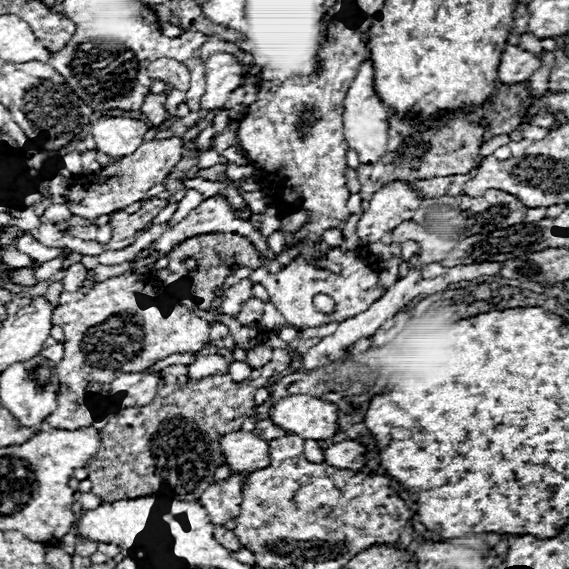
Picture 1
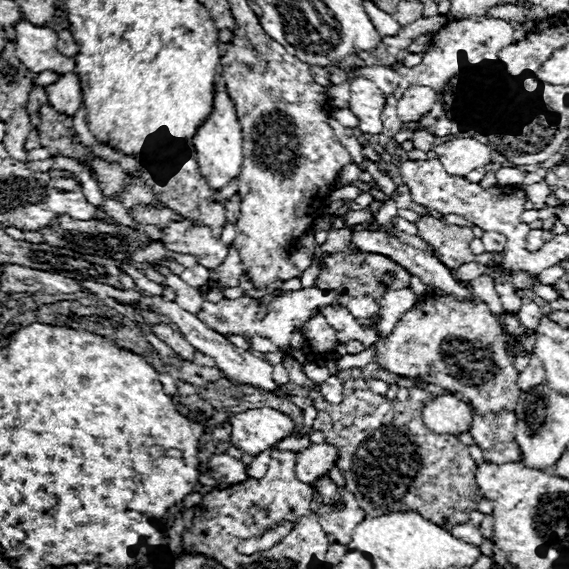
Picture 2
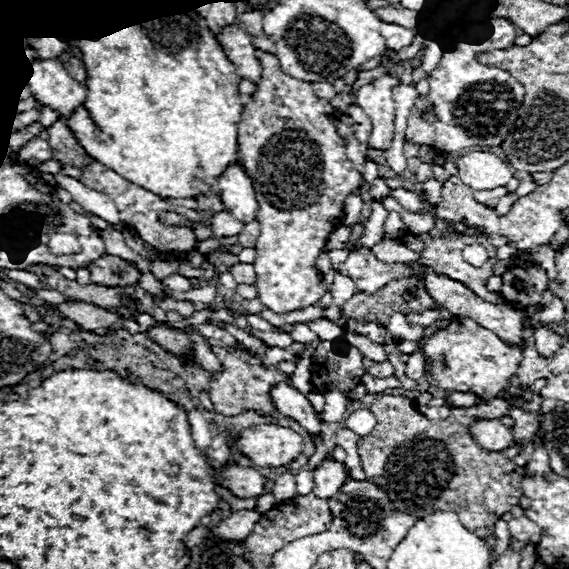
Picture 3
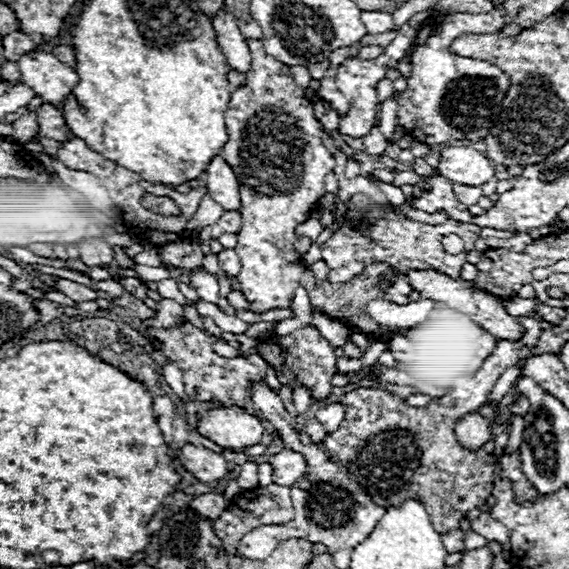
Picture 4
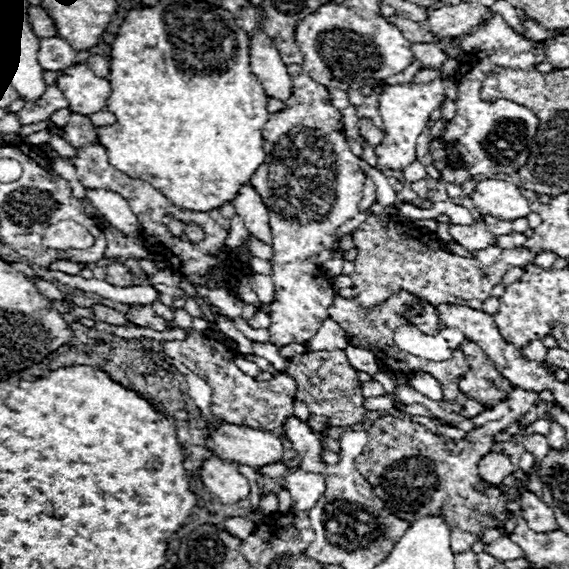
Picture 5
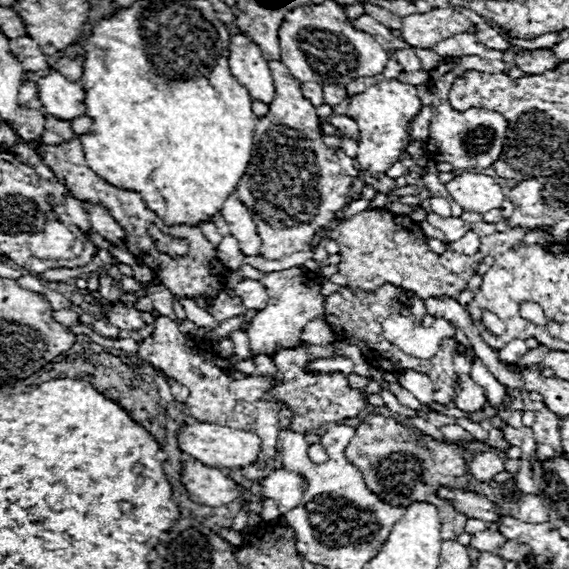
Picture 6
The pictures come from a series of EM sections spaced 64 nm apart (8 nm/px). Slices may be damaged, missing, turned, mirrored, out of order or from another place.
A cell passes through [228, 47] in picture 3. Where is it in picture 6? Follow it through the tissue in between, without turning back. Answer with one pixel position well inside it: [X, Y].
[250, 66]

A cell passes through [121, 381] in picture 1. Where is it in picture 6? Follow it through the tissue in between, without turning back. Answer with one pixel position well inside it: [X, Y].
[484, 467]

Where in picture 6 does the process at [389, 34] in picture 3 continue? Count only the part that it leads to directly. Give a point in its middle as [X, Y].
[410, 62]

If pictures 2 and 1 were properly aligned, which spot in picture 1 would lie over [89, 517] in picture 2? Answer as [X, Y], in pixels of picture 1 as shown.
[487, 488]

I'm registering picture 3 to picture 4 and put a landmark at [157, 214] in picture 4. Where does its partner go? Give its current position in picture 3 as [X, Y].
[173, 234]

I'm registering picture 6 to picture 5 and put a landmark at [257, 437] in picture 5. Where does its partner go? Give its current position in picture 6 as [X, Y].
[240, 438]

